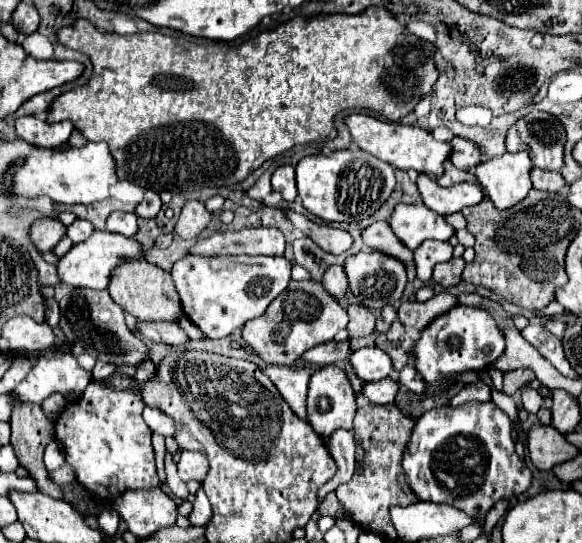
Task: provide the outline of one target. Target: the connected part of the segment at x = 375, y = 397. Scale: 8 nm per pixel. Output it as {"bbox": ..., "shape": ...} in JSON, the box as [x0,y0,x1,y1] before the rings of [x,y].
{"bbox":[361,377,399,405],"shape":[[[387,377],[383,381],[365,383],[363,389],[361,389],[361,395],[365,395],[371,405],[383,405],[383,403],[393,403],[397,391],[399,391],[397,381],[393,381],[391,377]]]}

